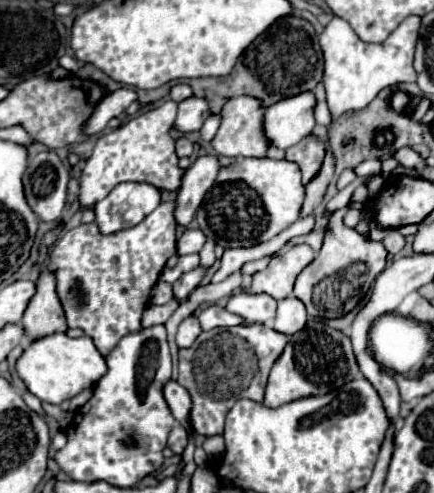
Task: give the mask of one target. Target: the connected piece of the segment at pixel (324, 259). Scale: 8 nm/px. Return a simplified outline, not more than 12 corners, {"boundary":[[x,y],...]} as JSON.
{"boundary":[[330,215],[294,295],[316,317],[342,317],[386,267],[382,241]]}

